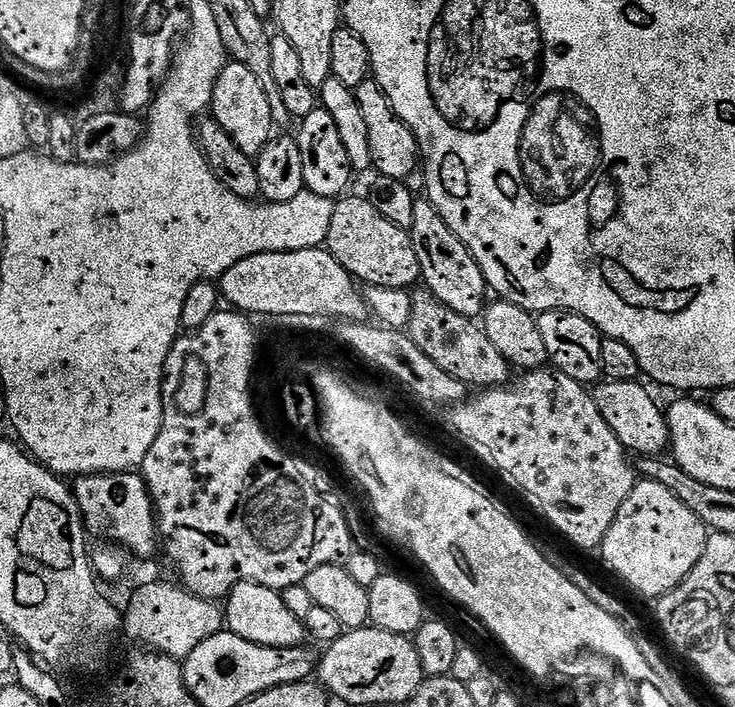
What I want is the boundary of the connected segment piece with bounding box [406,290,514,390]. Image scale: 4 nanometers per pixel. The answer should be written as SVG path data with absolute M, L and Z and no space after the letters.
M420 290L418 294L416 292L412 296L412 304L413 312L406 332L418 349L432 358L446 373L473 389L476 387L476 390L499 388L513 379L512 365L506 358L502 358L494 342L490 342L483 327L473 317L450 310L450 306L446 306L427 290Z

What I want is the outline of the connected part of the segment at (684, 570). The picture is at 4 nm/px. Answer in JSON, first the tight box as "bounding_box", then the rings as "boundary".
{"bounding_box":[599,479,710,598],"boundary":[[[641,479],[630,490],[626,502],[622,502],[622,510],[614,518],[610,530],[604,536],[604,543],[600,545],[599,555],[604,555],[604,560],[633,588],[636,592],[641,592],[644,596],[653,596],[659,598],[665,596],[667,592],[672,592],[678,585],[694,570],[694,566],[702,558],[706,550],[706,542],[710,535],[710,530],[666,486],[662,486],[653,480]]]}

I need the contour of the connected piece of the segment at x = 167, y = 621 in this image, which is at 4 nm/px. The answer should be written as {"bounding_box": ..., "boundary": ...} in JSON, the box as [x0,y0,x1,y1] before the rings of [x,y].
{"bounding_box":[122,584,226,661],"boundary":[[[144,584],[132,596],[128,612],[123,613],[122,628],[132,640],[153,652],[185,661],[208,636],[225,631],[226,612],[219,603],[203,600],[187,588],[176,584]]]}

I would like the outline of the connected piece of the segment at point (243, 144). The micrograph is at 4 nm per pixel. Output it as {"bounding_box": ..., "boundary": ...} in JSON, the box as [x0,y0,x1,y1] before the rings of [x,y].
{"bounding_box":[210,62,274,158],"boundary":[[[235,62],[225,63],[224,69],[222,70],[222,74],[218,78],[218,82],[214,86],[214,94],[212,95],[212,107],[210,109],[211,115],[214,117],[216,123],[222,126],[222,130],[226,130],[226,134],[230,134],[230,138],[234,138],[234,142],[240,149],[242,150],[242,154],[246,154],[247,156],[256,158],[259,157],[260,152],[264,149],[265,146],[268,145],[268,141],[273,139],[274,131],[272,132],[272,100],[273,97],[270,95],[268,97],[268,92],[266,89],[265,81],[259,80],[254,74],[254,70],[250,70],[244,64],[237,64]]]}

